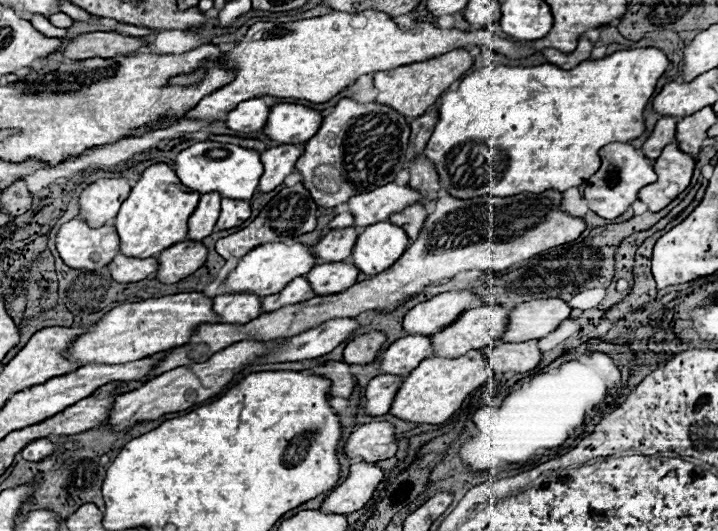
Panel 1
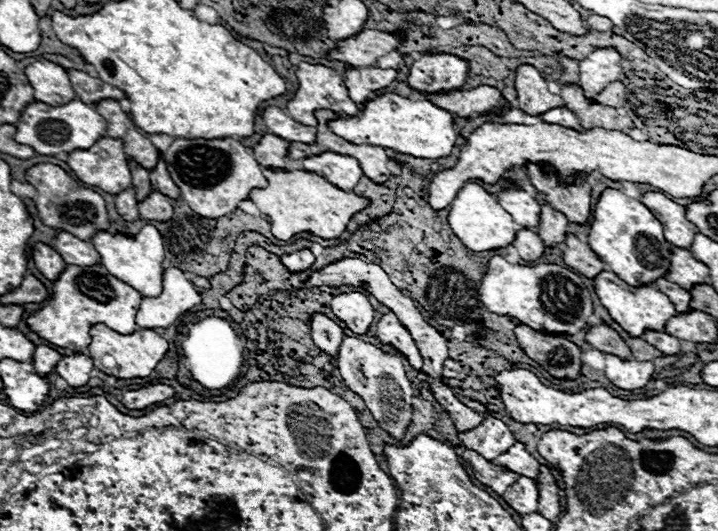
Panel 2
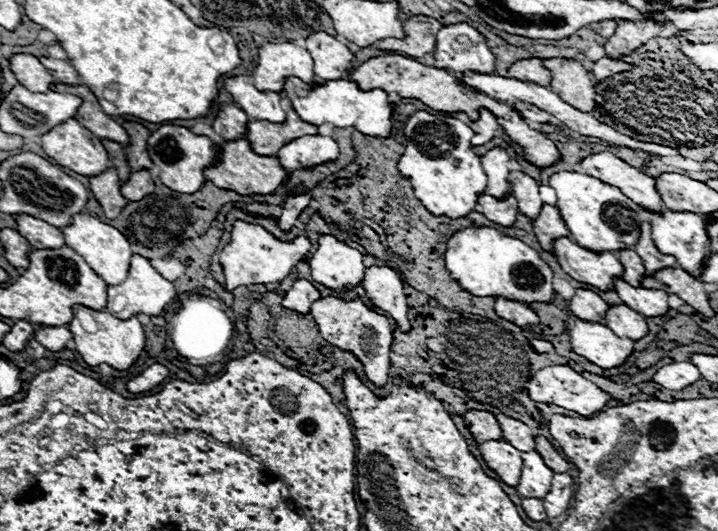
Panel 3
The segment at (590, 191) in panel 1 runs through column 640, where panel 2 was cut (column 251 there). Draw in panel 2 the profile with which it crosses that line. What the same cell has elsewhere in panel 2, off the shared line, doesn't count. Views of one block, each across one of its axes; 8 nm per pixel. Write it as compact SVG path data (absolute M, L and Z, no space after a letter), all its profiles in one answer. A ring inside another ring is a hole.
M174 138L170 148L164 152L168 172L174 184L182 192L182 200L200 216L220 218L238 208L240 200L248 200L250 188L266 188L260 164L254 160L252 150L242 146L234 138Z

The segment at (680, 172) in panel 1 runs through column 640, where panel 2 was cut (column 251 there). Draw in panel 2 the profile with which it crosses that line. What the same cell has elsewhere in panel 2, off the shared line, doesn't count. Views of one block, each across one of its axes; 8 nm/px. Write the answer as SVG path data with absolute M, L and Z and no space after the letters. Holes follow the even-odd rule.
M262 168L262 172L268 180L268 186L252 188L248 198L270 218L270 230L278 240L290 240L298 232L312 232L320 238L338 238L346 230L352 214L368 204L364 198L340 190L308 170Z

